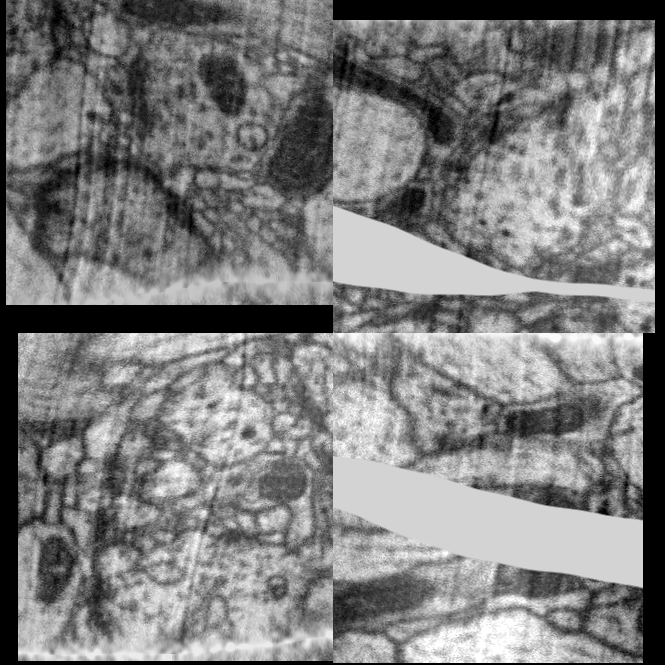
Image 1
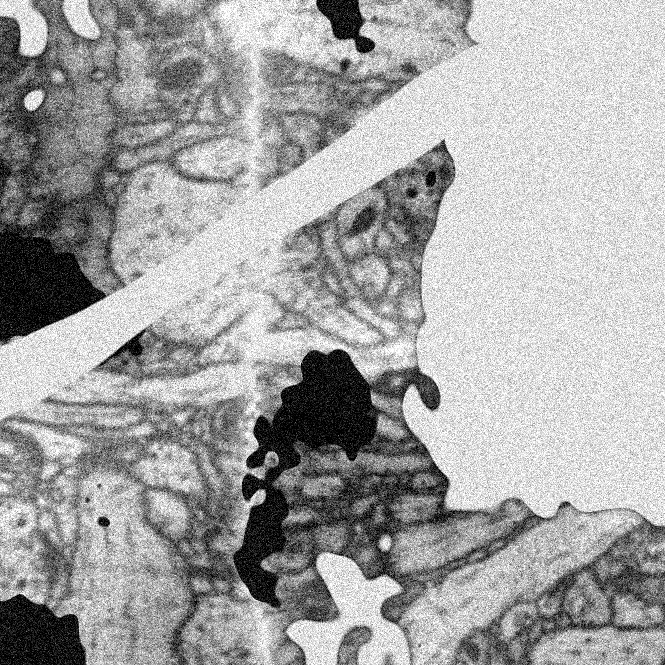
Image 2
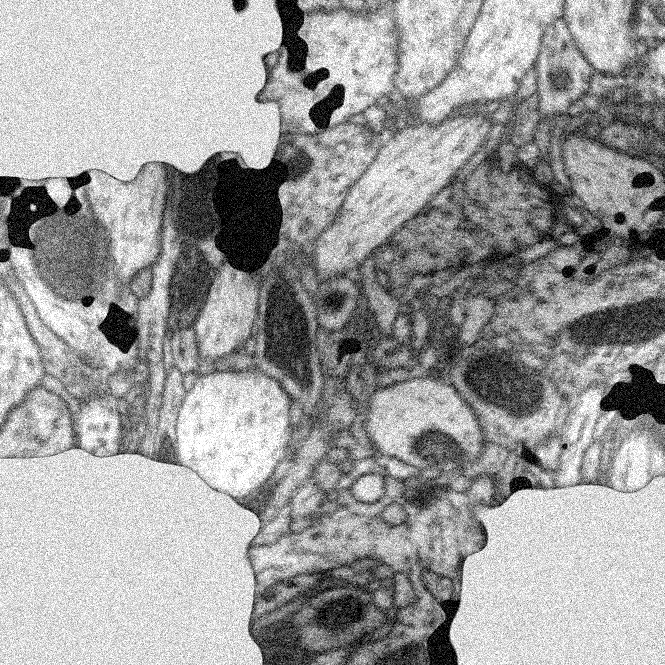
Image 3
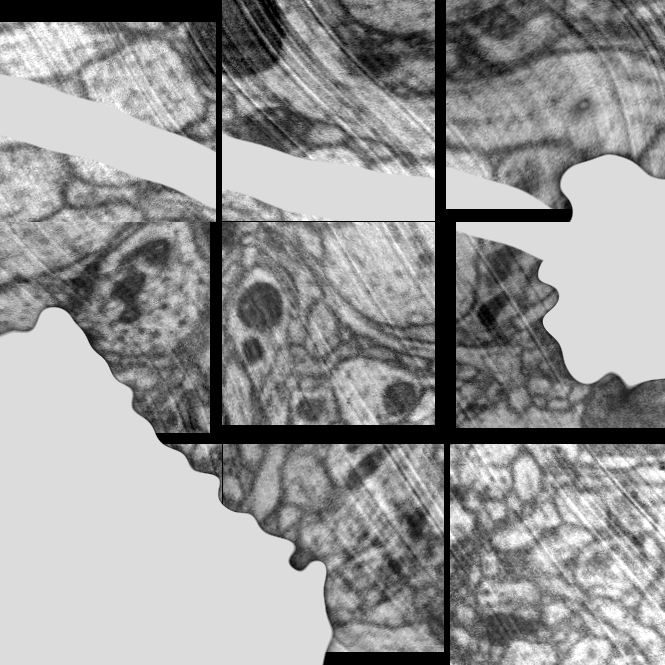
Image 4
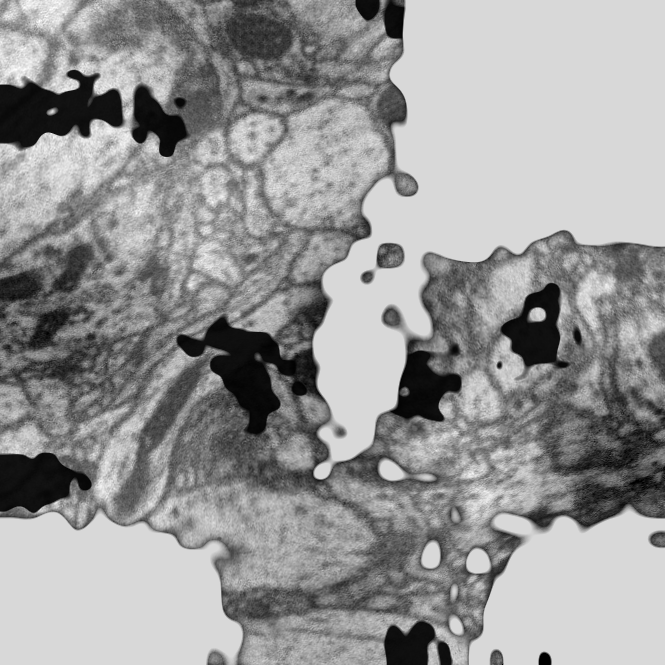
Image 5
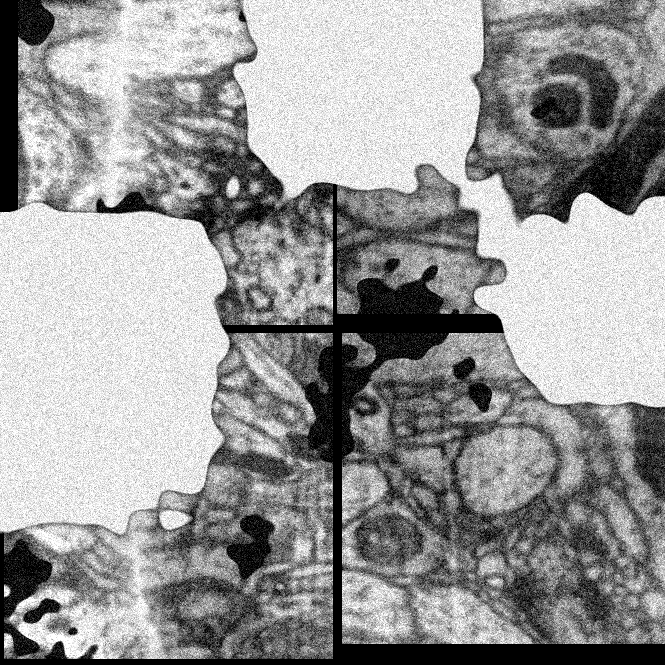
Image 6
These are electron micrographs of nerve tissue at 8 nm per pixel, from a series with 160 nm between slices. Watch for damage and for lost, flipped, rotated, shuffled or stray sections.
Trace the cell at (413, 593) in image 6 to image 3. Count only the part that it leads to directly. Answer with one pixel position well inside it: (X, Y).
(418, 160)

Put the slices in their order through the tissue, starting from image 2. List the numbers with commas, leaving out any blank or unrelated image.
2, 5, 4, 6, 3, 1

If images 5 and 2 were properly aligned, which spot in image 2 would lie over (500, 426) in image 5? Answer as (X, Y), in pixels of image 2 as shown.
(187, 550)

